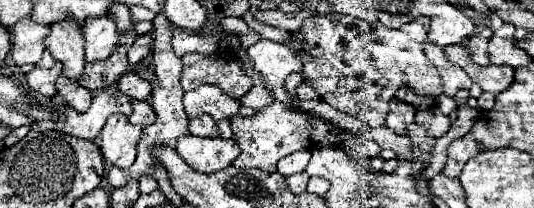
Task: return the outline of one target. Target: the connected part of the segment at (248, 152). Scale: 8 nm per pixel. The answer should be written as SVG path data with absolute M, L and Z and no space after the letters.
M289 74L285 78L285 90L291 98L291 102L281 102L273 100L271 104L255 110L253 116L247 118L233 118L231 120L231 130L233 130L233 140L241 146L241 154L237 160L233 160L233 166L247 166L247 168L261 168L265 172L275 172L277 162L293 154L297 150L315 150L315 148L339 148L345 150L347 156L359 158L359 160L371 160L381 154L381 148L375 140L365 140L361 134L353 134L347 130L341 130L337 124L323 120L321 116L313 116L307 110L301 110L295 106L297 98L297 86L303 82L301 74Z

